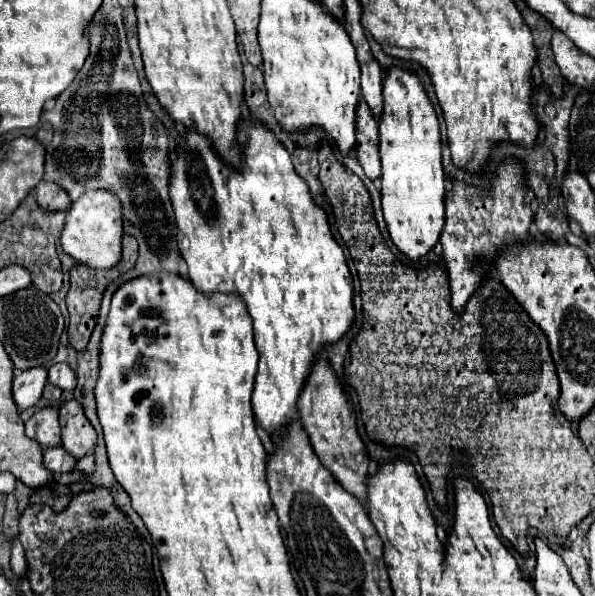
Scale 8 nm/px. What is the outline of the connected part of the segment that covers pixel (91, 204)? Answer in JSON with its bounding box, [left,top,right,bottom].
[61,190,123,268]

